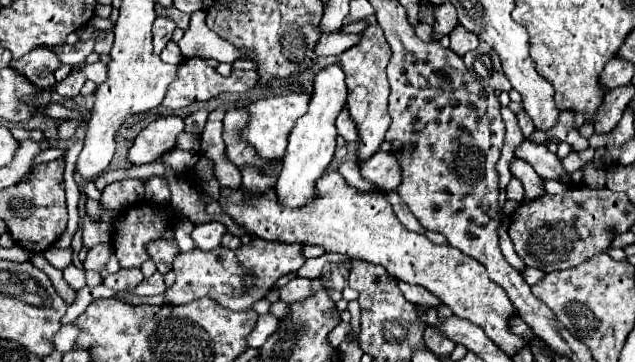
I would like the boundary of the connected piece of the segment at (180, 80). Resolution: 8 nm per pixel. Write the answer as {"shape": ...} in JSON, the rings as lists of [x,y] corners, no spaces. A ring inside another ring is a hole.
{"shape":[[[191,58],[183,60],[177,68],[177,78],[169,84],[169,90],[163,98],[163,106],[165,108],[173,108],[173,110],[179,110],[179,108],[185,108],[189,106],[191,102],[205,102],[205,100],[211,100],[219,94],[225,94],[225,92],[247,92],[249,88],[257,86],[259,84],[259,74],[253,72],[253,70],[233,70],[231,76],[221,76],[215,68],[211,68],[205,60],[201,58]]]}

